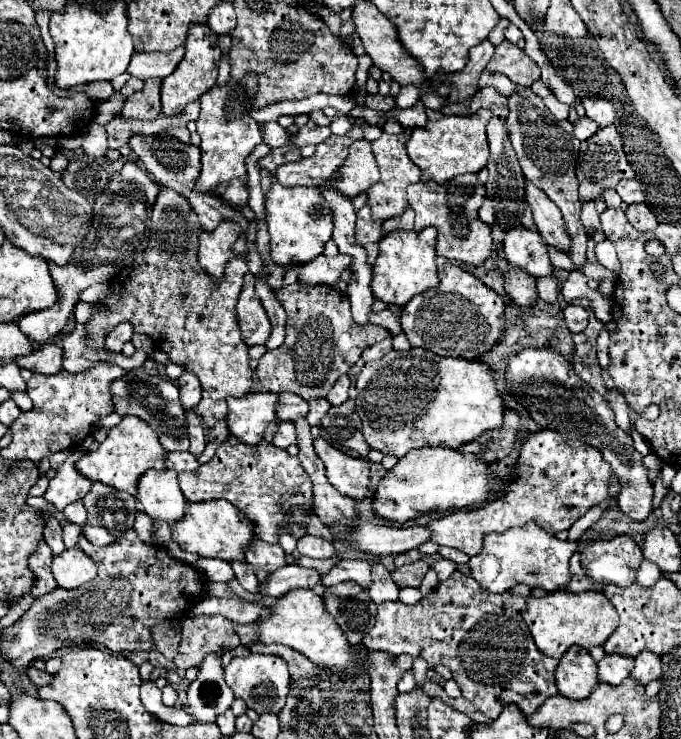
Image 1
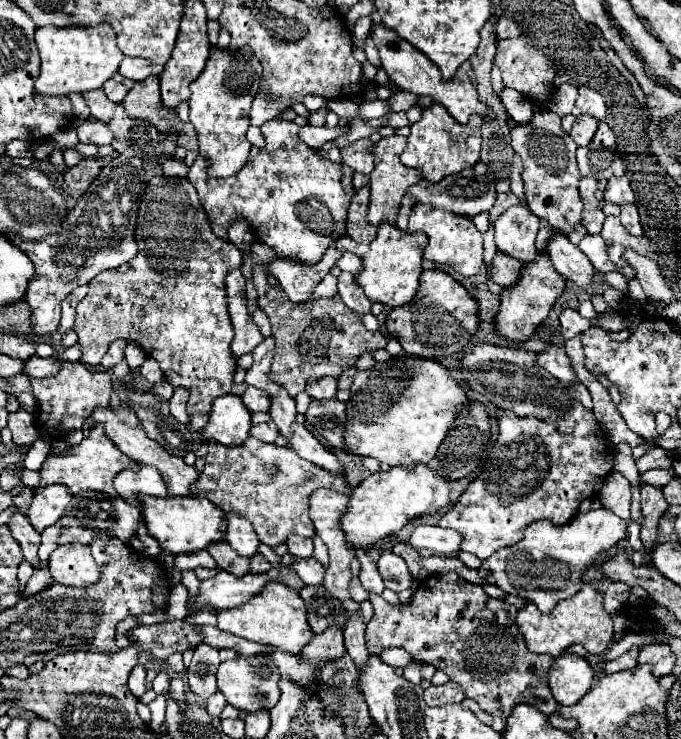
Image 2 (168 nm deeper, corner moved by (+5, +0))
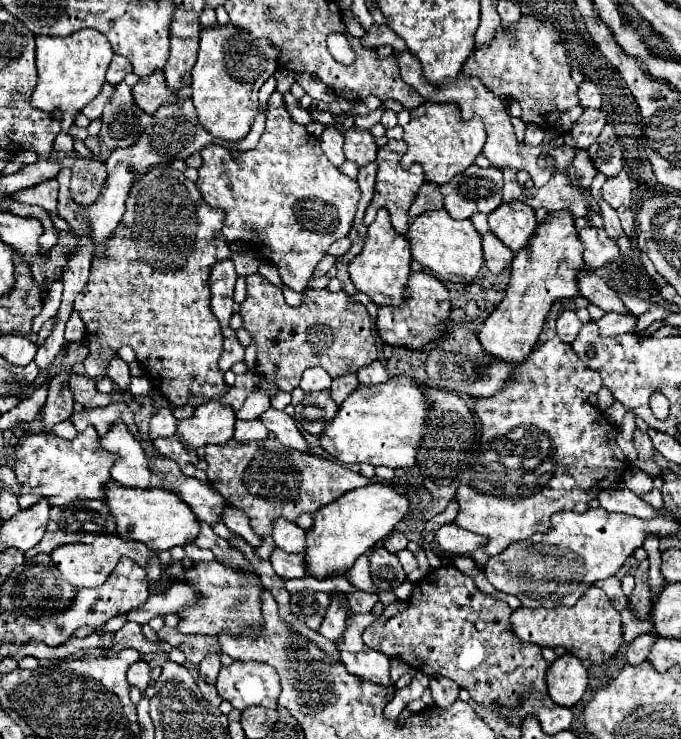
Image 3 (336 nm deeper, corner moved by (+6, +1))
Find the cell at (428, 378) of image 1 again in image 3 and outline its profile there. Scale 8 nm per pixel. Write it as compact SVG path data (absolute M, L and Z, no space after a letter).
M394 375L386 383L364 387L348 395L332 423L324 429L320 445L342 463L370 463L392 469L416 465L416 453L428 433L428 397L410 375Z

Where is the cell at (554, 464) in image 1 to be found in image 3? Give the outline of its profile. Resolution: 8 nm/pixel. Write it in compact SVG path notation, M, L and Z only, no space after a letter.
M558 337L542 343L514 369L510 379L510 385L494 397L476 399L476 415L482 423L482 443L480 453L472 459L470 473L462 479L456 491L460 509L452 521L456 527L482 535L482 551L488 557L502 553L514 541L528 539L536 531L548 531L552 513L564 509L576 513L586 511L588 503L596 499L596 495L586 493L606 477L606 469L612 467L622 475L628 467L622 449L616 445L618 429L608 423L602 411L588 403L588 395L600 391L602 379L596 371L584 367L584 363L576 359L576 353L568 343L562 343Z

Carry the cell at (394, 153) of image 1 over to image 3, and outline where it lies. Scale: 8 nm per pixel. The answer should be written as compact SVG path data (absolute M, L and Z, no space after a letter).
M390 139L384 147L378 149L378 173L376 173L376 191L374 191L374 197L366 209L366 215L364 215L364 223L370 225L376 217L376 211L378 209L388 209L390 213L390 219L392 219L392 227L406 235L408 231L408 217L406 217L406 211L412 203L412 199L416 197L416 191L420 189L420 185L424 183L424 173L422 173L422 167L418 163L414 163L410 169L402 169L400 167L400 157L404 155L406 151L406 143L404 141L396 141L396 139Z

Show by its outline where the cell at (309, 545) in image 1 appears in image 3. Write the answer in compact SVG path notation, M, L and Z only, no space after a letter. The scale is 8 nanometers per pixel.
M278 519L274 523L274 543L276 547L288 553L304 553L306 551L306 531L296 527L296 523L288 523L286 519Z

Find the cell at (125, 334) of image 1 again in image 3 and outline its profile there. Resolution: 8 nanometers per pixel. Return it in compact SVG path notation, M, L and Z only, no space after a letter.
M114 355L114 357L110 359L110 363L108 363L108 367L106 367L106 375L108 375L122 391L128 389L128 385L130 385L128 365L126 365L118 355Z

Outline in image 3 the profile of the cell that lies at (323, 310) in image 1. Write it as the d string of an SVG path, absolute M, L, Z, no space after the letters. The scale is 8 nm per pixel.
M260 273L248 275L246 285L248 285L248 295L246 295L244 303L240 305L240 315L244 319L244 327L250 331L252 339L258 347L258 367L260 367L260 371L264 371L264 375L266 373L272 375L272 379L276 379L276 383L282 391L296 389L302 373L310 367L322 367L334 379L334 377L340 377L344 373L352 373L352 371L356 371L364 365L372 363L374 359L378 359L378 347L376 347L376 339L374 339L374 333L372 333L370 315L368 315L366 307L362 303L354 303L348 293L344 293L344 291L332 293L328 289L310 289L308 287L304 291L302 305L300 307L290 307L284 301L282 289L272 285Z

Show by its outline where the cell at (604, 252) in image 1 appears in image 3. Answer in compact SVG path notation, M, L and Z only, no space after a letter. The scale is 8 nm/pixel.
M586 227L578 233L582 245L584 245L584 263L590 269L598 269L604 267L612 261L618 259L618 247L614 239L608 239L604 229L596 229L596 227Z

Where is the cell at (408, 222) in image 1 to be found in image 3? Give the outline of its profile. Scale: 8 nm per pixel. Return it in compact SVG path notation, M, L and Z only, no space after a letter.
M424 183L418 191L418 195L414 197L410 209L408 209L408 219L412 221L414 217L422 215L424 211L432 211L432 209L442 209L442 195L438 185L434 183Z

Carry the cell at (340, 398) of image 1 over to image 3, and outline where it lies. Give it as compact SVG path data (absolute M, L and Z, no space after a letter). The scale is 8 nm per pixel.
M314 367L314 369L304 371L302 381L300 381L300 389L302 389L304 393L330 389L330 385L332 385L332 377L330 377L324 369L320 369L320 367Z

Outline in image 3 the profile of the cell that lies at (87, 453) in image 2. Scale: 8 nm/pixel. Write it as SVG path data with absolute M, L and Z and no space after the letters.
M88 427L78 433L76 439L66 441L58 435L28 435L20 439L14 473L22 485L18 503L22 509L30 507L42 497L48 497L52 505L66 505L74 499L104 499L104 487L110 481L110 467L118 461L116 453L100 449L100 437L96 429Z

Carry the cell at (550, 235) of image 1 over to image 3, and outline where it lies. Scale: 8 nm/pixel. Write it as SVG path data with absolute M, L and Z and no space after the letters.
M580 269L578 277L578 291L580 295L584 295L590 303L598 305L602 311L616 311L616 313L628 313L628 309L624 307L624 303L620 301L620 297L616 295L616 291L612 291L604 279L600 279L594 271L590 269Z

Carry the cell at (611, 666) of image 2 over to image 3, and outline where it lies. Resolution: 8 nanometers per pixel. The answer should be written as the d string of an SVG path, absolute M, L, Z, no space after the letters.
M646 633L646 635L638 635L626 649L626 665L638 665L642 661L646 661L646 655L652 647L652 643L656 641L654 633Z

